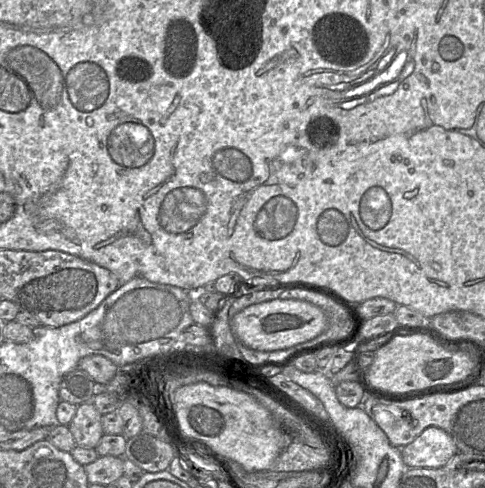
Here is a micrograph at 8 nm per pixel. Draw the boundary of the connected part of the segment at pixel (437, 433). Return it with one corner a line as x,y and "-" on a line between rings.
428,427
413,442
401,448
407,468
441,468
457,453
452,437
438,427

